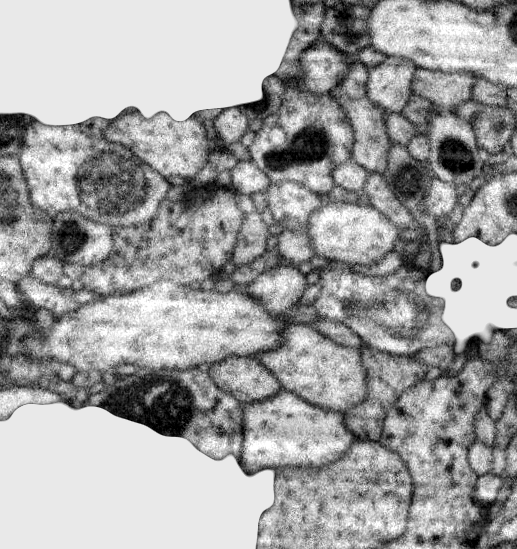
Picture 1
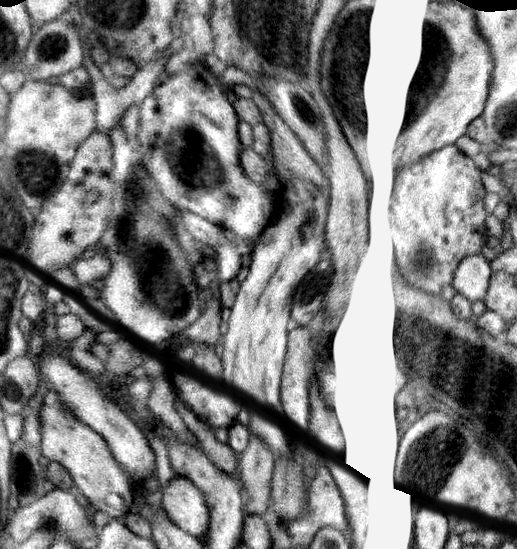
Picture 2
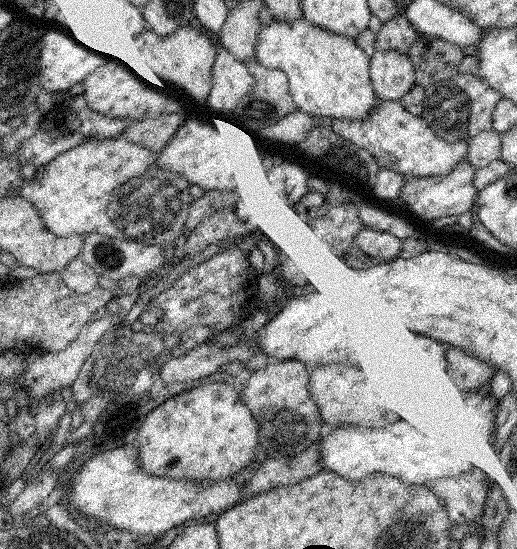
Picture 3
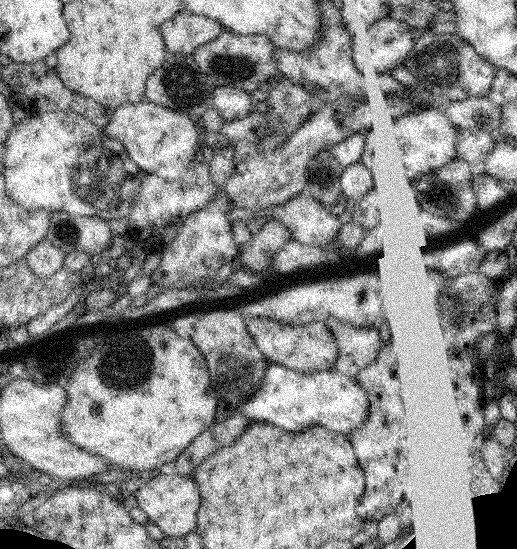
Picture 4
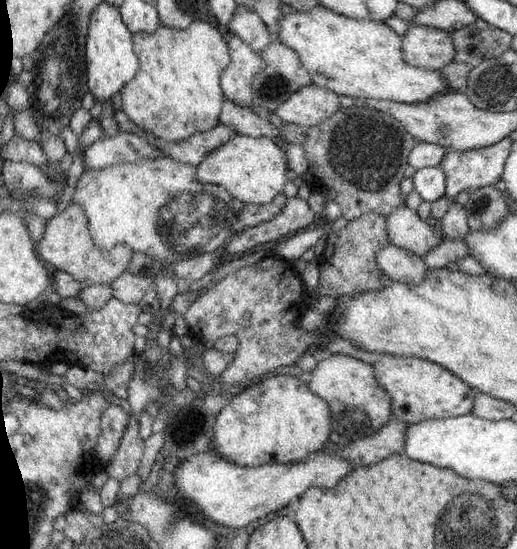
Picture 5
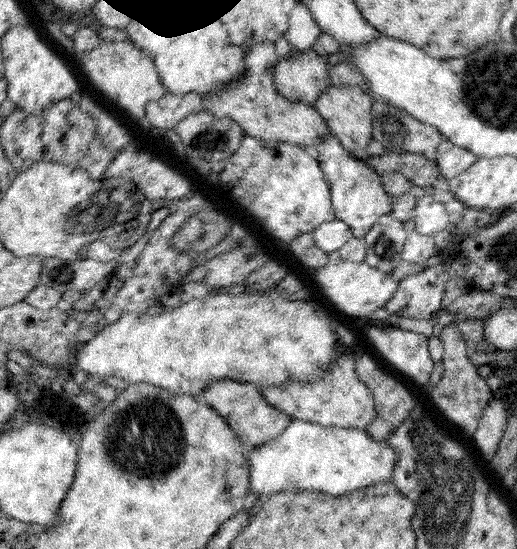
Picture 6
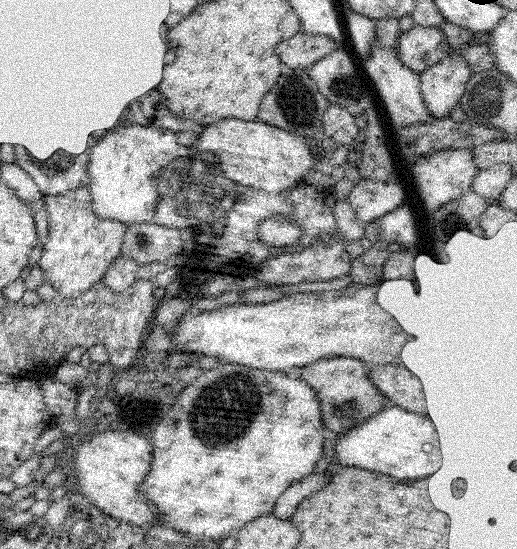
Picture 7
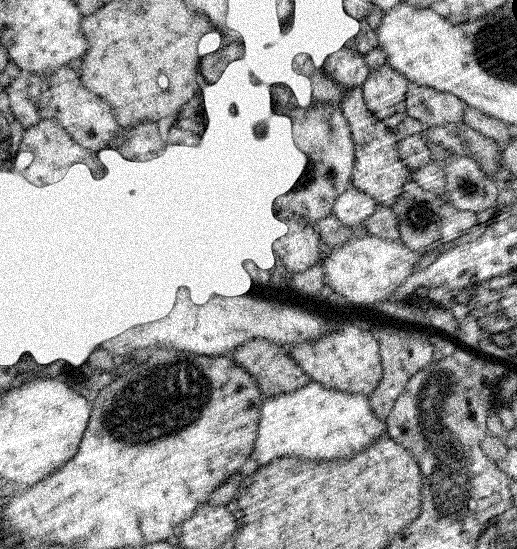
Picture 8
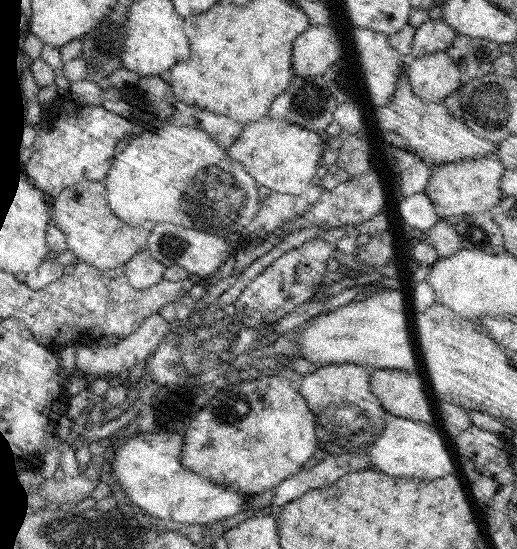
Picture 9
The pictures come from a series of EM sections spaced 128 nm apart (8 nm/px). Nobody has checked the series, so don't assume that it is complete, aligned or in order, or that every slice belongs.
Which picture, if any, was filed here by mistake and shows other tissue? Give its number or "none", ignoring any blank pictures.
2

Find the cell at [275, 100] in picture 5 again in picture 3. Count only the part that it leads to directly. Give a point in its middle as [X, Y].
[269, 102]

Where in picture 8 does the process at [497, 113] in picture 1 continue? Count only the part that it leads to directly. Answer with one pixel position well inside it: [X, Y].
[462, 140]

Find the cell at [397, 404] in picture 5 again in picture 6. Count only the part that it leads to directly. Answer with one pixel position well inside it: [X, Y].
[344, 400]

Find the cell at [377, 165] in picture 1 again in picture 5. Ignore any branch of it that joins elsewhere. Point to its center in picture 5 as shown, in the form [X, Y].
[470, 169]

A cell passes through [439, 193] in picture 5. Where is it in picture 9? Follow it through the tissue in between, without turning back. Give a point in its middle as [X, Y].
[418, 210]

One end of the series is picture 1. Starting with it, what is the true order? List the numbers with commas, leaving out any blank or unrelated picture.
1, 8, 6, 7, 4, 9, 3, 5

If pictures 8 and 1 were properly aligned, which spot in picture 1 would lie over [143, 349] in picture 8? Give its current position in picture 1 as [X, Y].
[131, 366]

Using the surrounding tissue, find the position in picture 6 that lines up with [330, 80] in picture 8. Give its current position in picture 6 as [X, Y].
[272, 109]

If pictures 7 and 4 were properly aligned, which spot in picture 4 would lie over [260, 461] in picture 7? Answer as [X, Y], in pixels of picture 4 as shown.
[160, 414]

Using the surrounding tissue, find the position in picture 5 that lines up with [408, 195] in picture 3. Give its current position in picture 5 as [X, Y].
[438, 160]

